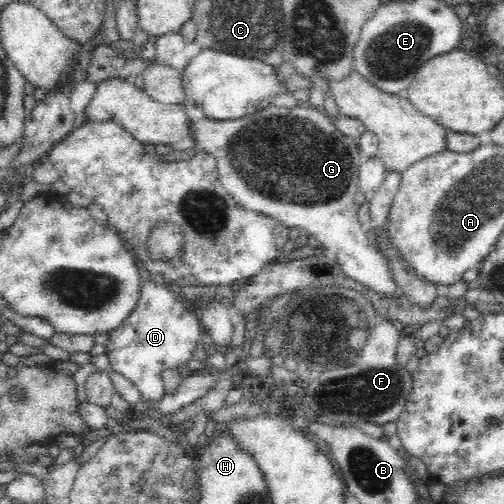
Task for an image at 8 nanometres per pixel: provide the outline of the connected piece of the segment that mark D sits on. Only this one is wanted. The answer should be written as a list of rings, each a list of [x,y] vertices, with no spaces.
[[[152,278],[141,279],[140,296],[138,296],[136,307],[118,328],[107,332],[109,338],[104,345],[110,371],[122,374],[130,380],[139,391],[142,401],[158,402],[166,394],[161,377],[162,372],[166,368],[174,368],[174,366],[184,367],[192,359],[192,354],[194,354],[202,334],[201,329],[199,311],[195,310],[190,303],[181,300],[178,291],[173,286],[161,284]]]

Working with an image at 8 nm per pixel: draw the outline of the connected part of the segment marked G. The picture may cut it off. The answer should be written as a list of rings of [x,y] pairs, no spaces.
[[[299,103],[291,110],[272,104],[267,106],[263,111],[255,112],[254,114],[243,116],[239,119],[212,120],[201,118],[195,121],[190,120],[190,123],[192,123],[192,139],[196,141],[196,150],[204,151],[204,153],[208,153],[216,159],[219,182],[223,185],[226,192],[232,196],[232,199],[236,200],[236,203],[239,206],[272,217],[275,220],[280,221],[282,225],[289,229],[296,227],[306,232],[307,235],[316,237],[316,240],[321,244],[321,247],[336,258],[336,264],[340,265],[344,275],[348,278],[352,278],[354,282],[359,282],[361,285],[367,286],[367,288],[378,293],[382,298],[398,299],[402,296],[402,293],[398,290],[397,283],[392,280],[392,273],[390,273],[387,260],[381,255],[381,252],[376,251],[374,246],[369,242],[367,237],[367,226],[358,221],[359,206],[356,205],[355,195],[359,190],[359,169],[363,161],[360,149],[358,149],[358,142],[350,137],[345,137],[340,134],[340,131],[336,129],[336,125],[334,125],[332,118],[328,117],[326,113],[324,113],[324,110],[314,109],[312,107],[306,108],[302,103]]]

